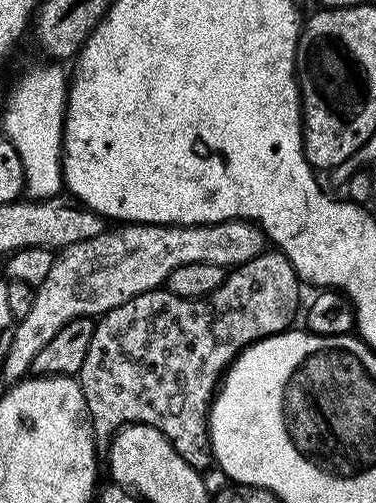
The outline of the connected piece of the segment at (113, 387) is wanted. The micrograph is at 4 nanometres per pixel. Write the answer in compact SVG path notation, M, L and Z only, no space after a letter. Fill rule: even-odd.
M274 252L274 253L275 254L259 254L256 256L256 258L249 259L248 262L247 259L240 261L239 265L234 267L234 269L232 269L230 273L228 273L226 277L224 277L222 284L219 285L219 287L221 287L221 294L219 294L219 296L213 296L215 297L215 300L213 300L213 304L207 304L207 306L203 306L203 304L201 304L201 306L199 306L199 304L197 304L197 306L189 306L189 298L183 298L183 304L181 304L181 300L179 302L175 302L175 296L173 296L172 294L169 296L161 296L161 288L158 288L151 291L141 292L140 295L133 296L133 298L129 299L127 303L123 303L119 307L113 308L111 311L109 311L107 314L104 314L102 317L98 319L98 321L94 323L94 330L92 332L92 339L89 342L88 354L85 356L84 363L81 364L81 368L77 375L77 381L79 383L79 387L81 388L81 392L83 393L83 399L85 400L85 404L87 405L87 413L91 420L91 431L94 432L95 441L96 443L98 443L100 447L103 448L110 447L111 439L114 438L115 435L118 434L119 431L122 430L124 426L130 426L132 424L138 424L140 426L152 426L153 428L157 428L159 431L161 431L163 435L165 435L166 438L168 438L168 440L171 441L171 446L173 447L173 449L178 454L180 454L180 456L182 456L182 458L186 460L189 465L195 467L196 470L203 472L206 471L208 467L212 465L213 458L212 455L209 453L209 431L207 429L207 415L211 409L211 403L214 402L215 400L217 387L220 385L223 375L227 373L228 366L230 366L231 363L235 361L236 357L242 354L243 351L246 350L247 347L251 345L251 343L257 342L261 338L268 338L269 336L273 336L274 334L284 333L284 331L286 331L288 327L290 327L292 323L294 323L291 321L294 320L295 313L297 313L298 310L300 313L301 310L301 302L299 306L299 286L301 287L301 279L299 275L296 274L295 269L291 267L291 261L289 261L287 257L283 255L283 253L281 252ZM165 302L171 302L171 304L175 306L175 308L173 308L173 306L169 306L169 310L167 310L169 314L165 314L165 312L163 312L163 306L161 306L161 304L165 304ZM159 310L161 310L161 314L165 314L165 320L163 320L163 326L161 326L161 328L159 328L159 324L157 324L157 322L159 322L159 320L157 320L157 316L159 316ZM193 324L197 326L197 334L189 334L189 332L191 332L191 326L193 326Z

